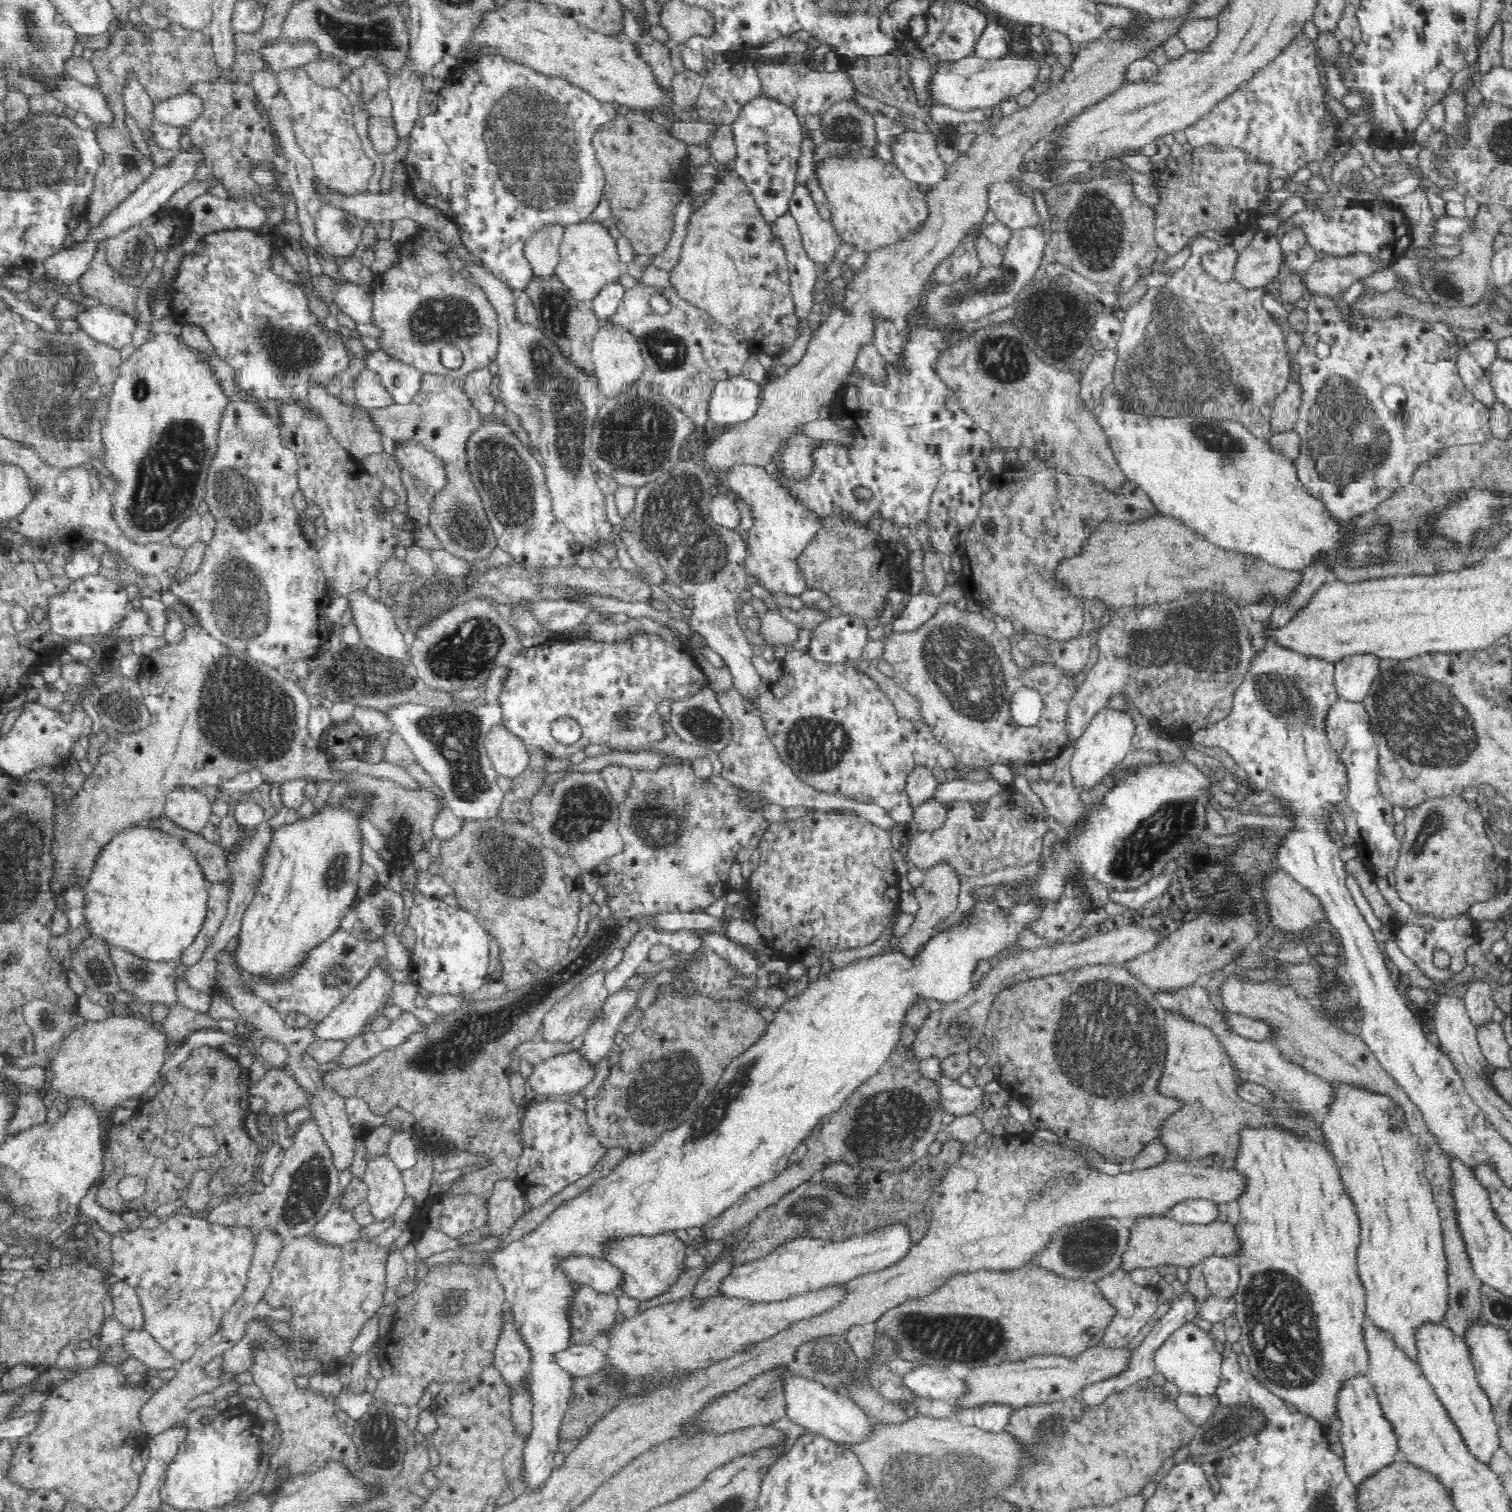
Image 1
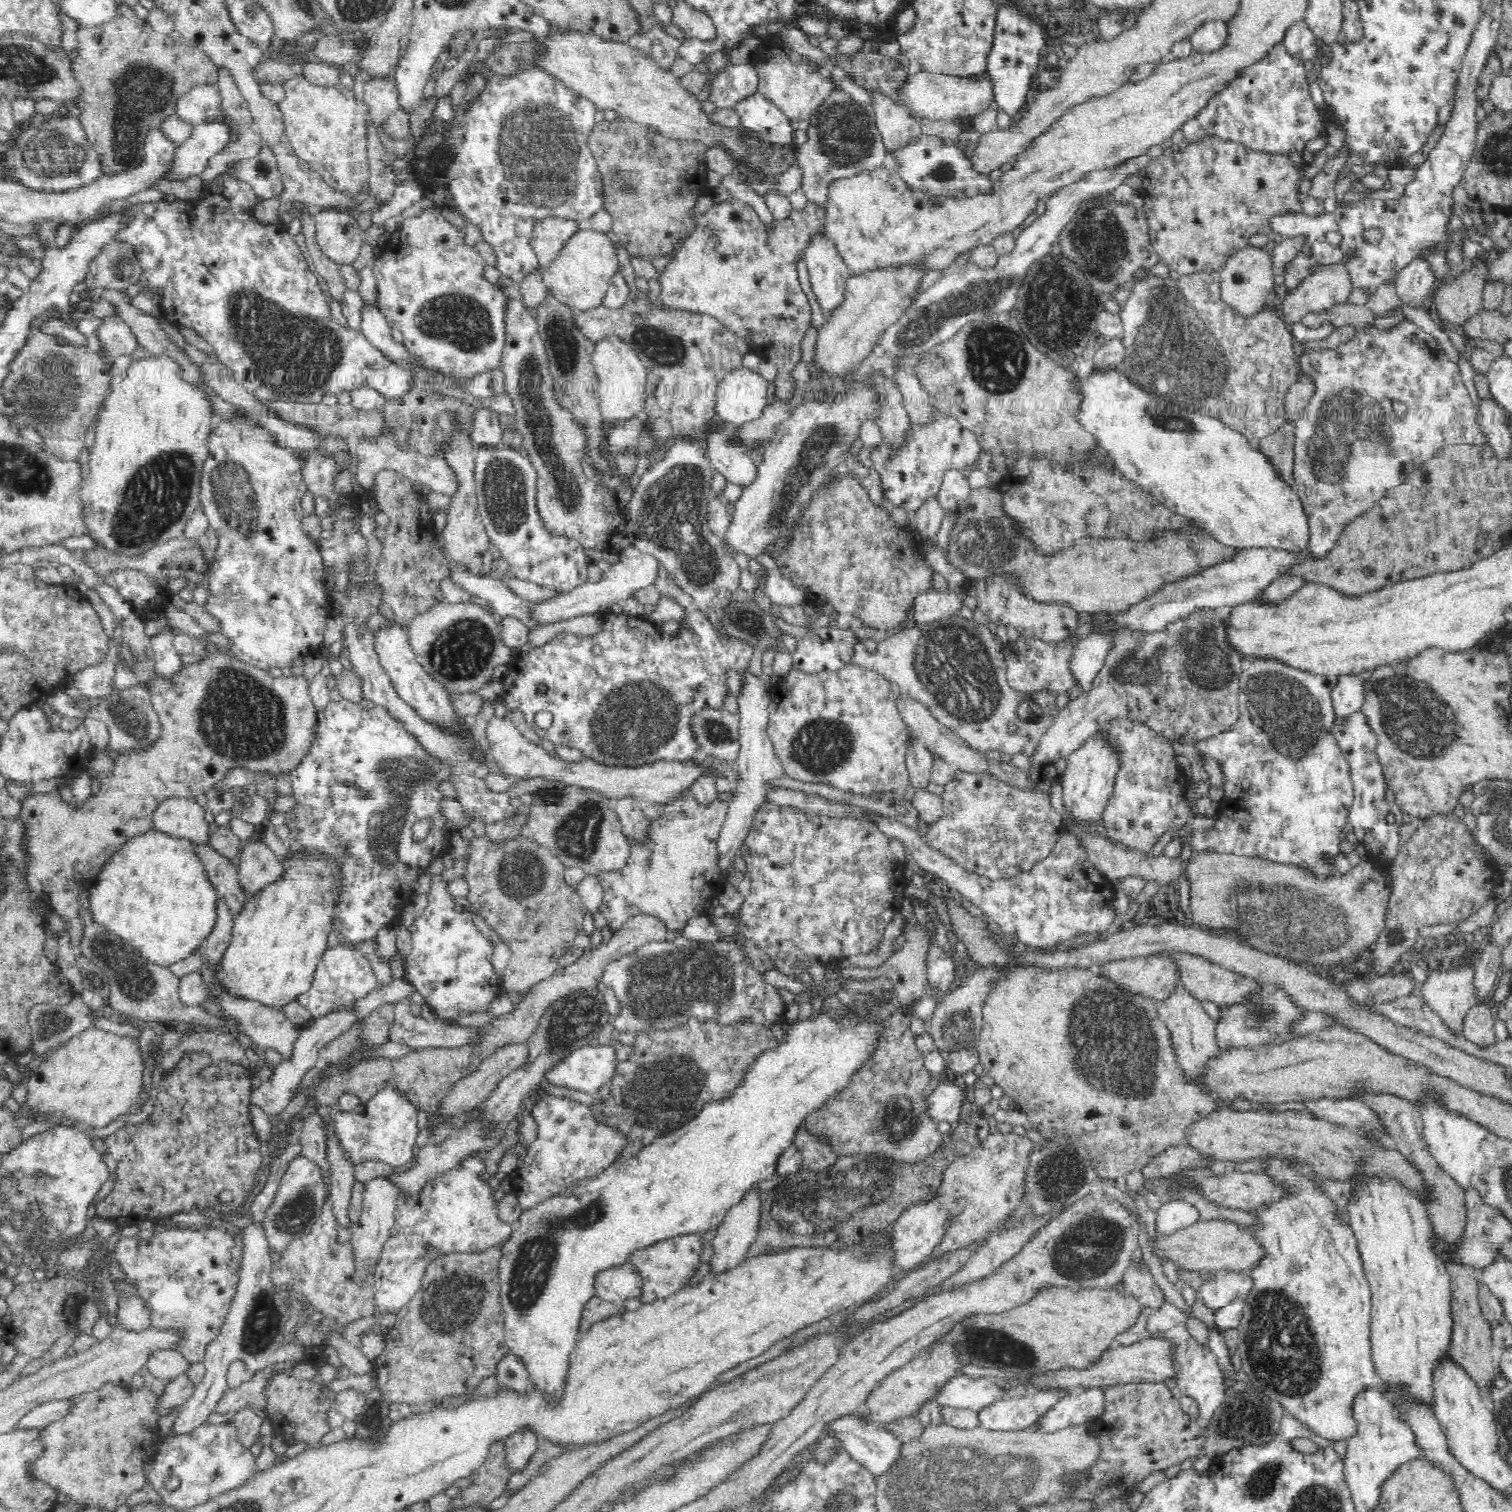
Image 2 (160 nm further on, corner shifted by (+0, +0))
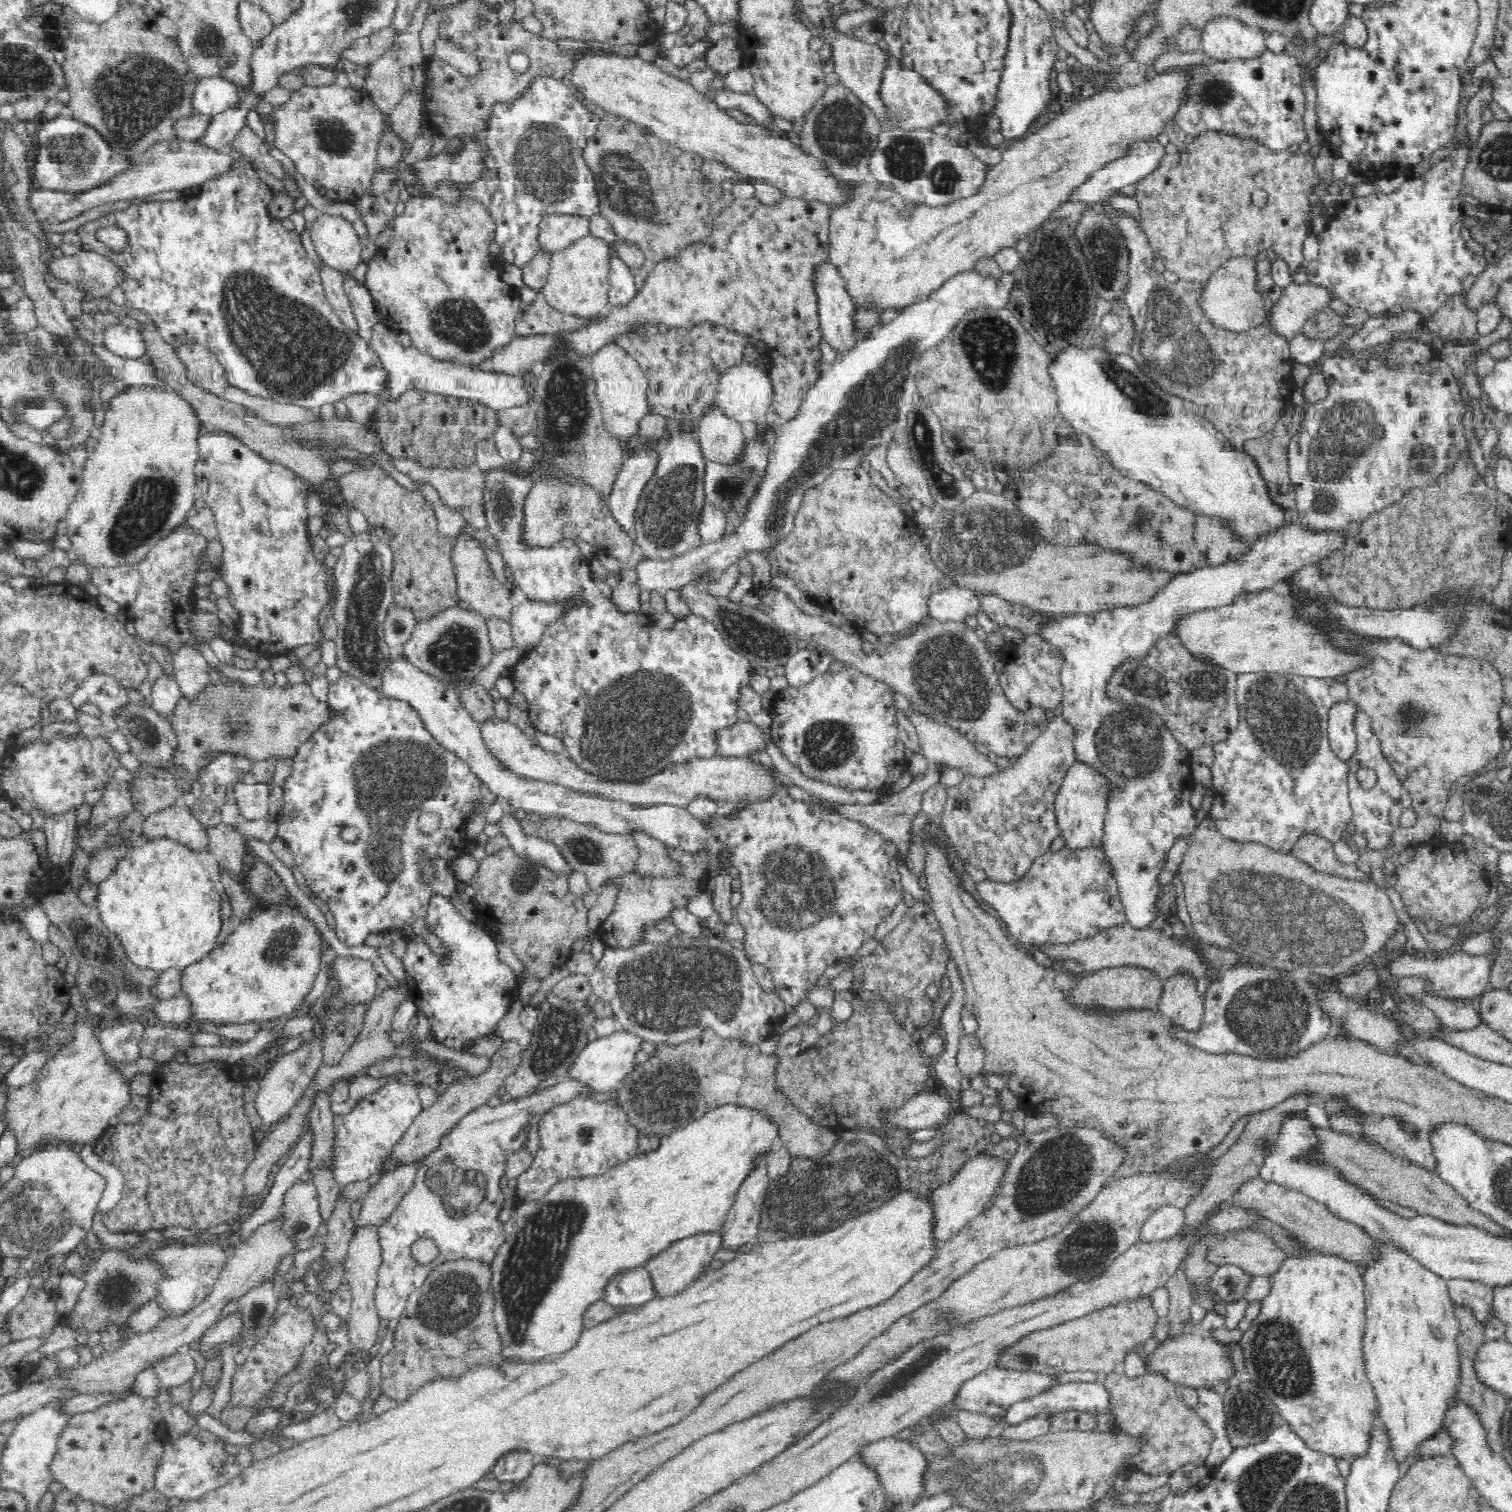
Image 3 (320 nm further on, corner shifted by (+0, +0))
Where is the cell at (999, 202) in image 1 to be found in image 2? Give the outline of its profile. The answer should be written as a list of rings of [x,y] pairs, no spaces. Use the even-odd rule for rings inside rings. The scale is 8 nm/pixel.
[[[925,135],[918,136],[918,142],[906,148],[900,148],[894,152],[891,159],[888,159],[888,165],[900,173],[900,177],[910,184],[914,189],[922,189],[934,194],[934,196],[943,195],[951,197],[952,194],[964,194],[966,197],[976,197],[984,194],[986,196],[993,192],[994,182],[988,176],[982,176],[971,169],[970,159],[964,151],[955,145],[946,145],[940,137]]]

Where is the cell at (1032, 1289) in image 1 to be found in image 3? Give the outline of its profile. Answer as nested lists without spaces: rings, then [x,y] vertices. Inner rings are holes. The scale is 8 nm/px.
[[[1148,1296],[1134,1300],[1118,1301],[1105,1307],[1088,1311],[1066,1322],[1036,1329],[1026,1333],[1012,1345],[997,1352],[994,1366],[1008,1370],[1039,1372],[1057,1377],[1063,1372],[1112,1372],[1121,1371],[1124,1358],[1136,1344],[1145,1344],[1154,1336],[1160,1318]]]

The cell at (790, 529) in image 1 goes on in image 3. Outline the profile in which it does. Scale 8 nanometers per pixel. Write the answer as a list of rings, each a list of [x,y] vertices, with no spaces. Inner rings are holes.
[[[715,405],[692,428],[706,462],[745,462],[747,439],[739,422],[724,416]]]

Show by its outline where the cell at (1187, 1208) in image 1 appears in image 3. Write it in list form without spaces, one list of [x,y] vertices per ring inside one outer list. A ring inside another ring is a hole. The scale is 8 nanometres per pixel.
[[[1162,1206],[1142,1224],[1138,1240],[1162,1242],[1179,1234],[1185,1223],[1185,1212],[1178,1206]]]

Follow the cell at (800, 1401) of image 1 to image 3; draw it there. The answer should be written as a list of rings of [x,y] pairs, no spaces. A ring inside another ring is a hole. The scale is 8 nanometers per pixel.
[[[892,1435],[864,1444],[856,1457],[878,1477],[887,1498],[896,1499],[898,1503],[907,1506],[908,1502],[916,1502],[917,1494],[921,1491],[922,1472],[926,1470],[926,1458],[918,1447],[901,1440],[898,1435]]]

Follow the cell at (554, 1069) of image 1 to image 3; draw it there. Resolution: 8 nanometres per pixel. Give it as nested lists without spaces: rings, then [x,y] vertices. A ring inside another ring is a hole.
[[[619,1029],[608,1036],[600,1037],[587,1043],[585,1048],[576,1055],[576,1060],[567,1070],[566,1077],[583,1084],[592,1093],[607,1093],[617,1087],[632,1070],[635,1055],[641,1049],[641,1043],[642,1039]]]

